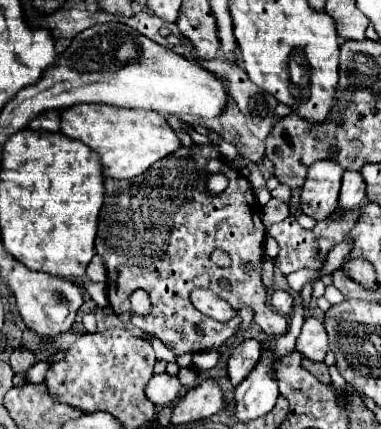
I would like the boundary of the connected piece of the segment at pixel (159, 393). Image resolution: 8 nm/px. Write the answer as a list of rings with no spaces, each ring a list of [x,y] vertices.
[[[163,373],[163,375],[153,375],[151,377],[151,381],[145,387],[145,397],[153,405],[169,405],[177,399],[179,391],[181,391],[179,379]]]

